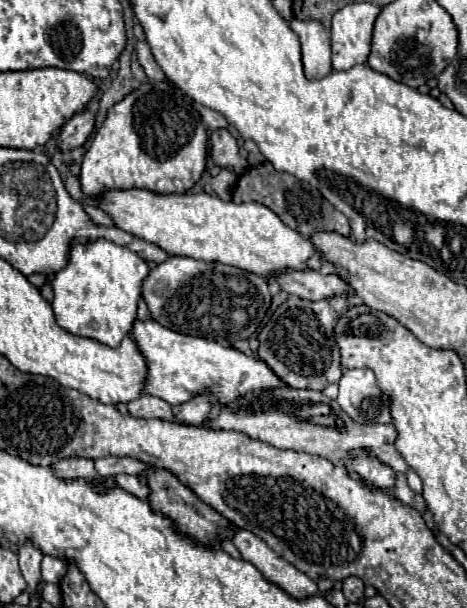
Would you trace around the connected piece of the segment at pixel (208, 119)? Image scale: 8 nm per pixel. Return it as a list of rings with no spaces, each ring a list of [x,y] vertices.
[[[195,104],[195,108],[199,108],[199,112],[203,116],[203,122],[205,122],[205,126],[209,126],[209,130],[219,130],[219,128],[227,128],[229,126],[225,116],[221,116],[219,112],[213,112],[213,110],[209,110],[205,106],[199,106],[199,104]]]

